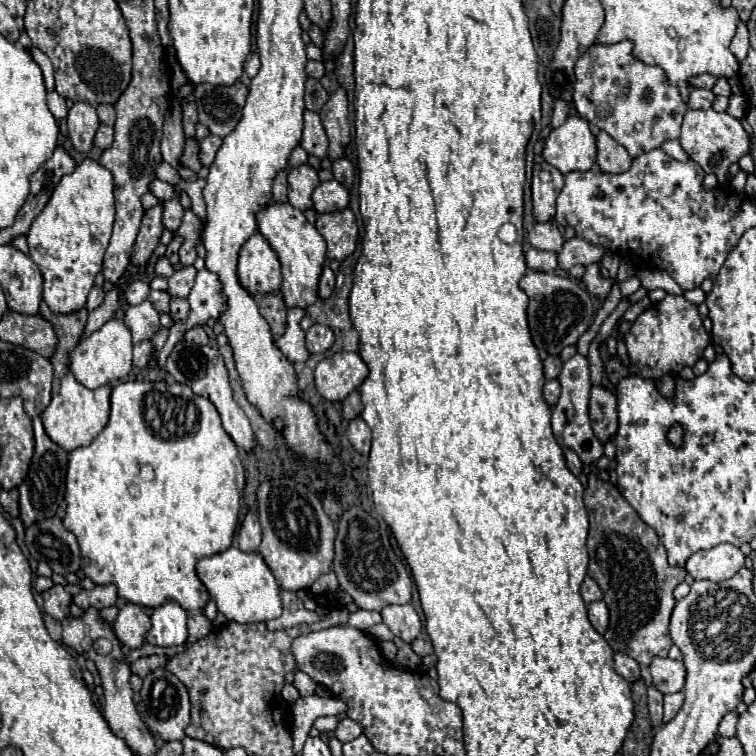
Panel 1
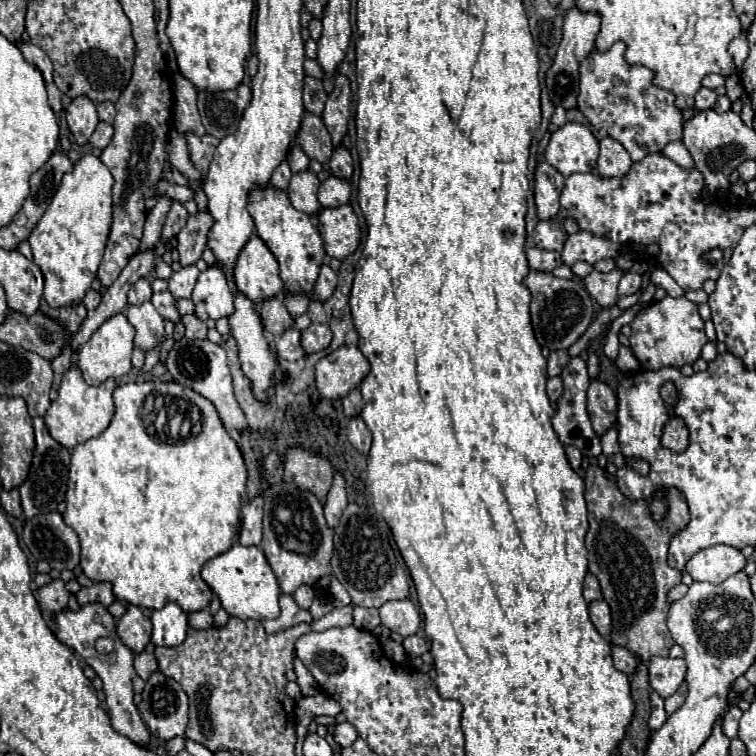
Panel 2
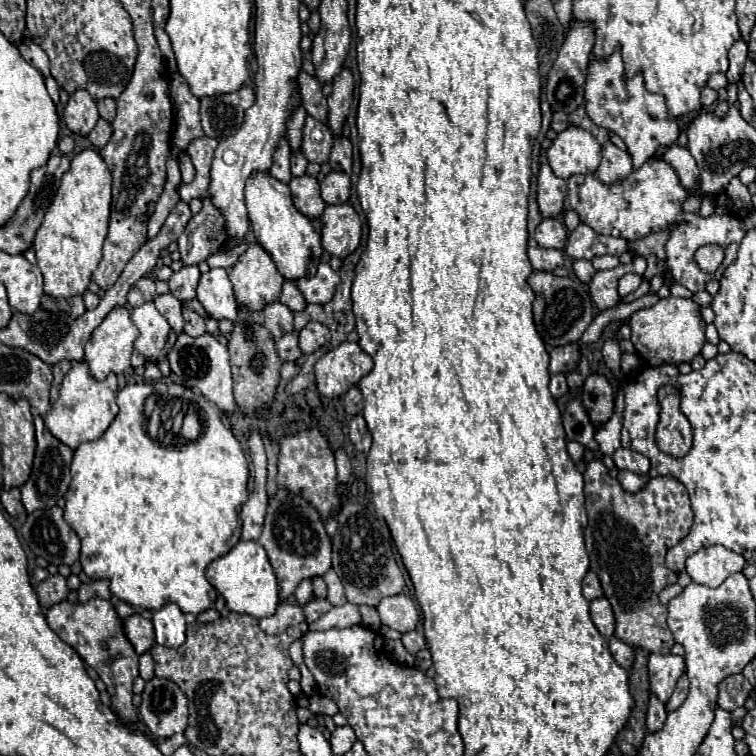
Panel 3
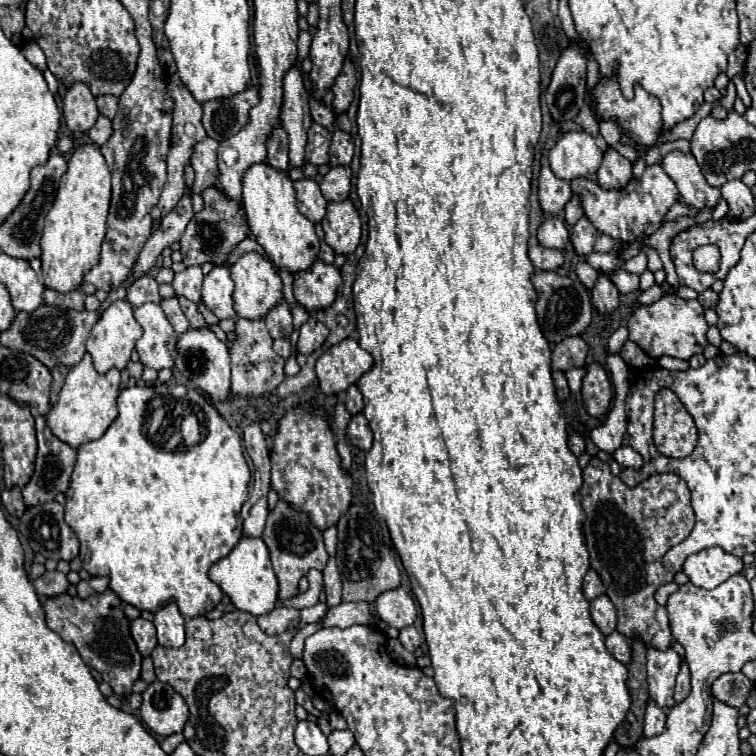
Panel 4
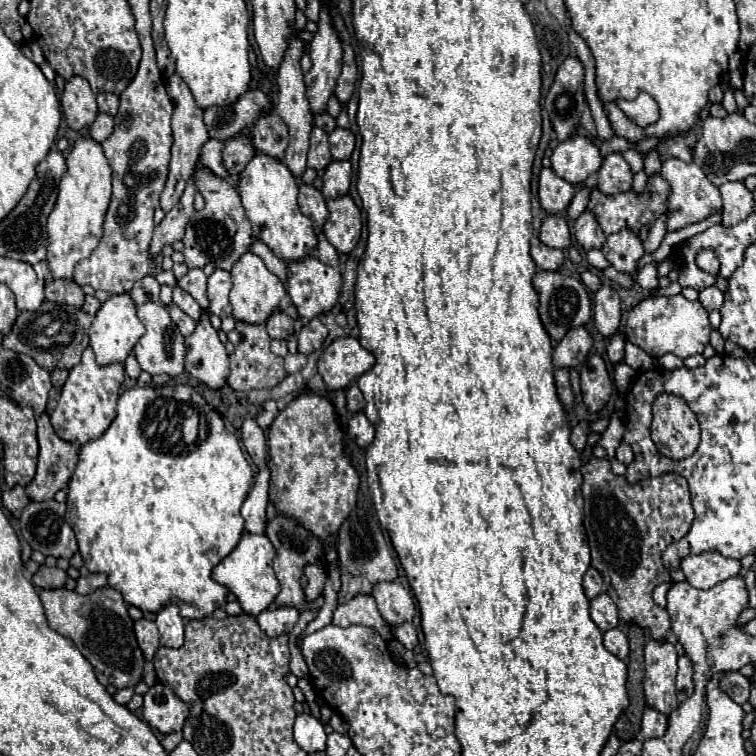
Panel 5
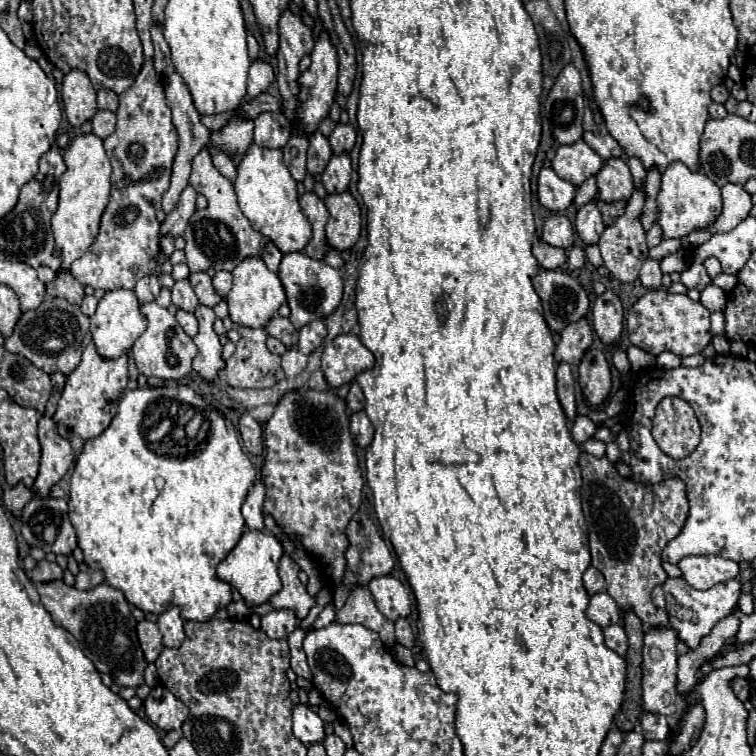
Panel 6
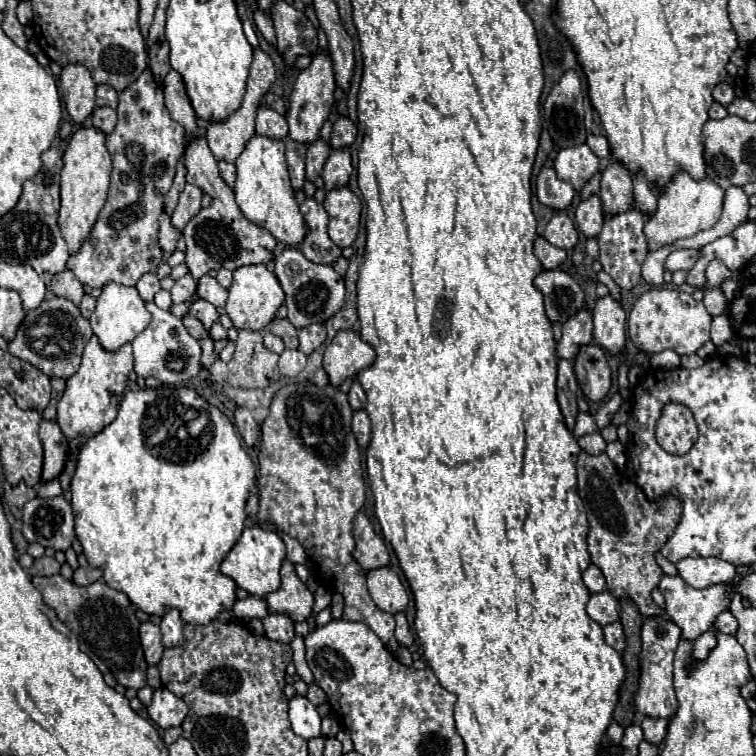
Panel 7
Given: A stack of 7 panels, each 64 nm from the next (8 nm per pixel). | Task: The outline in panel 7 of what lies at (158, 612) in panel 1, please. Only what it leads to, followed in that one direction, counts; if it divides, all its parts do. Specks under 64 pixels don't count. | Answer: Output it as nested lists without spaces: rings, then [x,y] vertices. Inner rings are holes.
[[[172,608],[170,612],[166,612],[162,616],[162,622],[160,622],[160,630],[162,630],[162,644],[166,648],[176,648],[184,642],[184,636],[182,636],[182,618],[180,618],[180,612],[176,608]]]

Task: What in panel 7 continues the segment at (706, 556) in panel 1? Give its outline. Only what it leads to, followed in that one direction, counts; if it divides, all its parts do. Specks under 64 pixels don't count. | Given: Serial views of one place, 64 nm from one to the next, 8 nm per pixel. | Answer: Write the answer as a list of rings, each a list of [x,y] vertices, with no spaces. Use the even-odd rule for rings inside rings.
[[[684,558],[676,564],[680,578],[692,588],[708,588],[720,582],[732,582],[736,568],[720,558]]]

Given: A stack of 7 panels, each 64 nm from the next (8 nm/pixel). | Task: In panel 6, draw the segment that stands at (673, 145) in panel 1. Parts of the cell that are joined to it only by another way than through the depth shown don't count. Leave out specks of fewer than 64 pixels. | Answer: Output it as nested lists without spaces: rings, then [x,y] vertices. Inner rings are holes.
[[[672,162],[662,172],[662,188],[658,194],[658,224],[662,226],[664,238],[682,238],[696,228],[704,228],[708,222],[714,222],[722,212],[720,188],[702,172],[690,170],[682,162]]]

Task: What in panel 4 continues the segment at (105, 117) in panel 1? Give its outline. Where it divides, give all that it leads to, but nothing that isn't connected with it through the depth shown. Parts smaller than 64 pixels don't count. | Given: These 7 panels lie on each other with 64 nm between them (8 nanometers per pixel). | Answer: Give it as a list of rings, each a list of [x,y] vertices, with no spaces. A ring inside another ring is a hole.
[[[100,96],[100,98],[96,98],[96,100],[98,100],[98,110],[100,110],[100,114],[112,120],[112,118],[116,116],[118,98],[116,98],[116,96]]]

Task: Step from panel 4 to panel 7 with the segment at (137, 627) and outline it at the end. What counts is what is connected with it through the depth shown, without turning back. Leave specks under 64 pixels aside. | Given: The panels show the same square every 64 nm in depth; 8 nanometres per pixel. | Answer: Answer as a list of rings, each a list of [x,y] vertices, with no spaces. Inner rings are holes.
[[[142,622],[140,624],[140,642],[144,648],[144,656],[148,664],[158,664],[162,658],[162,634],[160,628],[152,622]]]

